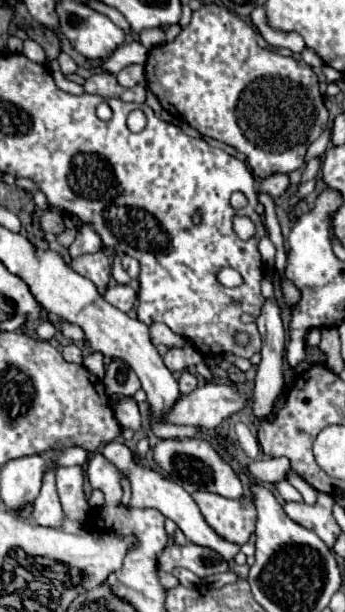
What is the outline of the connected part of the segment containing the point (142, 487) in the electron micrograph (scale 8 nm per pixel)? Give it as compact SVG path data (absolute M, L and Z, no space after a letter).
M115 439L115 441L107 443L105 447L101 447L101 455L103 455L111 465L115 465L117 471L129 481L129 485L131 485L131 503L129 503L129 507L139 507L139 509L153 507L153 509L161 511L165 517L169 517L171 521L177 523L177 527L185 533L185 537L187 537L191 543L209 547L209 549L217 551L217 553L219 553L223 559L227 559L227 561L231 561L231 559L239 553L239 549L241 549L239 545L225 541L223 537L219 537L219 535L205 523L205 519L203 519L197 503L193 501L193 497L191 497L181 485L177 485L177 483L171 481L171 479L165 479L161 473L153 471L151 467L147 467L147 465L143 465L139 459L135 459L135 453L133 453L123 441Z

